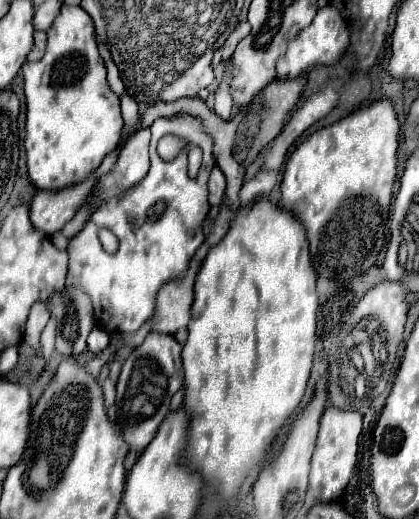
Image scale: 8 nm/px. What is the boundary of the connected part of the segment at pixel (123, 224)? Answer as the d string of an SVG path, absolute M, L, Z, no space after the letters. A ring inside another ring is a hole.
M174 116L174 118L158 118L154 120L154 124L150 126L152 130L152 142L150 142L150 158L152 158L152 166L146 174L146 178L132 190L128 190L124 196L116 196L110 198L108 202L104 202L100 208L96 208L90 216L90 220L86 222L86 226L74 236L70 238L68 244L68 254L70 254L70 264L68 264L68 278L66 278L66 286L78 286L82 288L94 302L94 314L96 314L96 322L98 326L106 328L108 332L136 332L154 312L156 306L156 292L160 290L160 286L164 282L176 280L180 278L186 270L188 270L188 262L194 256L194 252L198 250L198 246L204 242L204 234L202 234L202 222L208 216L210 204L208 204L208 176L210 170L214 168L214 158L212 158L212 140L210 136L206 136L202 132L202 124L200 120L194 120L192 116ZM164 134L176 134L186 138L192 144L198 144L204 150L204 160L202 160L202 168L198 172L196 178L188 176L188 160L186 160L186 152L178 154L172 162L164 162L158 152L156 152L156 144ZM100 228L110 228L118 240L120 240L120 248L114 254L104 252L104 248L98 248L98 230Z

